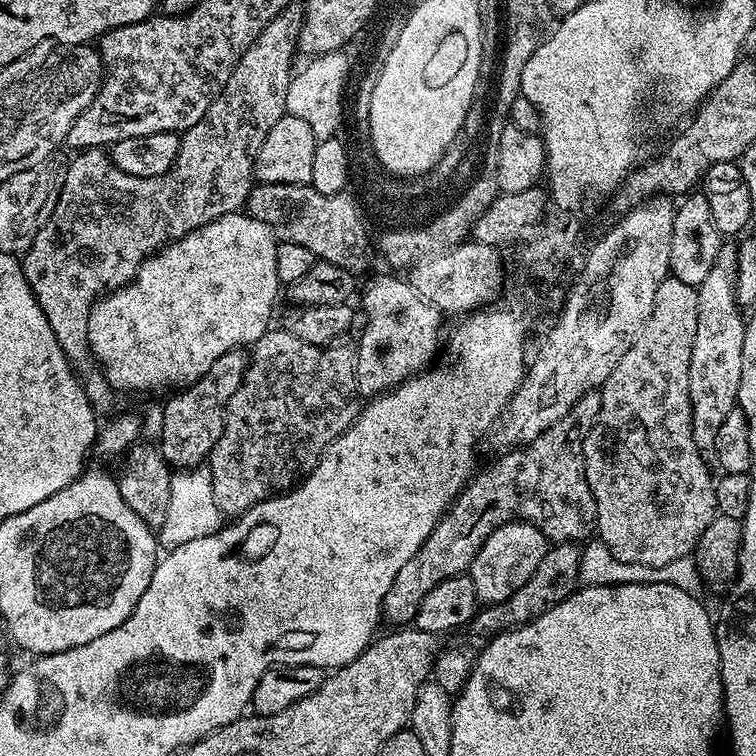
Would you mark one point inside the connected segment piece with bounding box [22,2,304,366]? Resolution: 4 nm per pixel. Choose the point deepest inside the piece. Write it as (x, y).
(106, 223)

